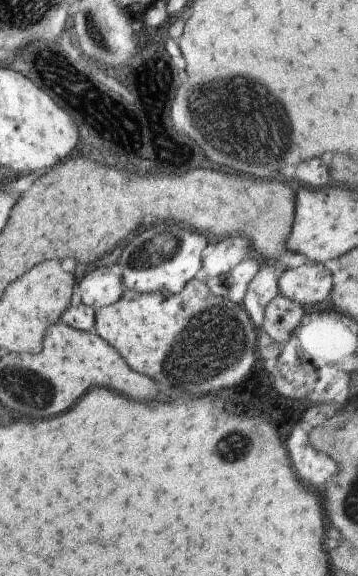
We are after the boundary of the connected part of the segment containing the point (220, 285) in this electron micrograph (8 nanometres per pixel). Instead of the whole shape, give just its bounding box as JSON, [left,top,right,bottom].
[206,257,259,304]

